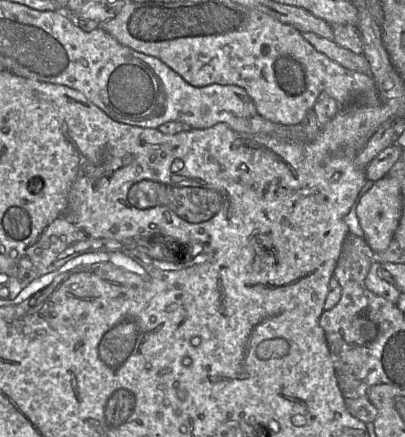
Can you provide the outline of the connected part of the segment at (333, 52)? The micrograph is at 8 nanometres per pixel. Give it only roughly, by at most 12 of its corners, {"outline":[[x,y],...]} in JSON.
{"outline":[[301,32],[318,52],[341,66],[370,73],[363,54],[315,33]]}

